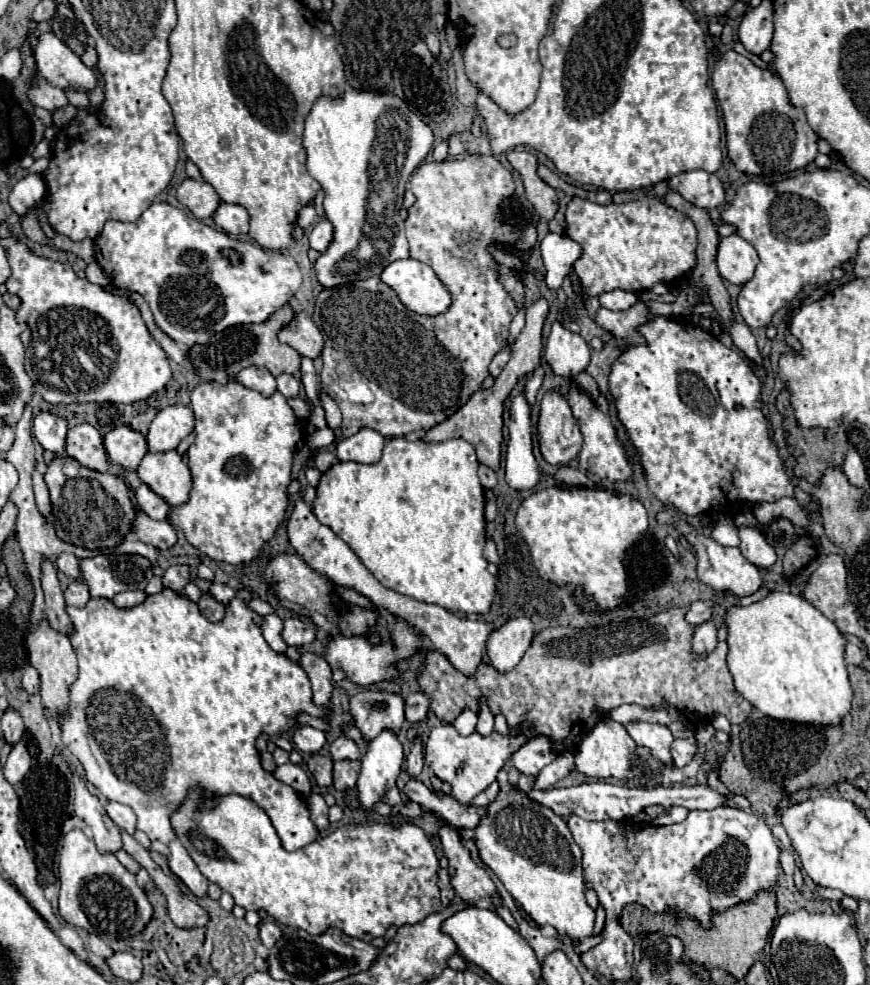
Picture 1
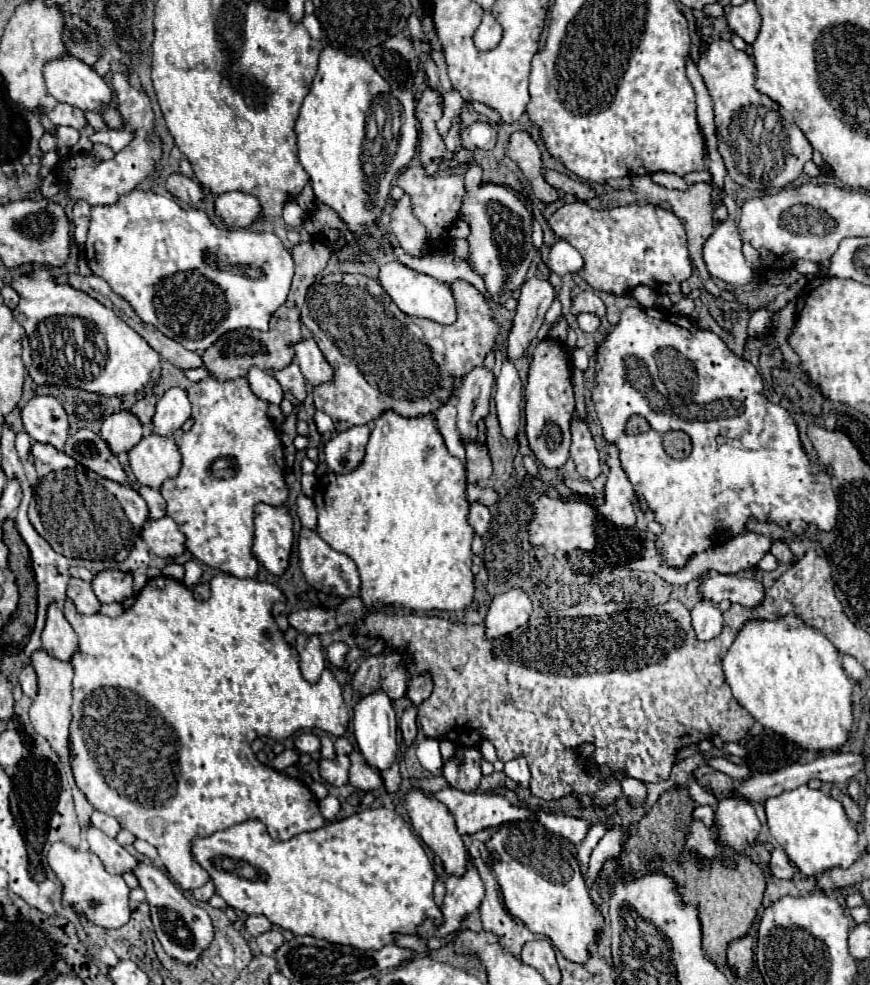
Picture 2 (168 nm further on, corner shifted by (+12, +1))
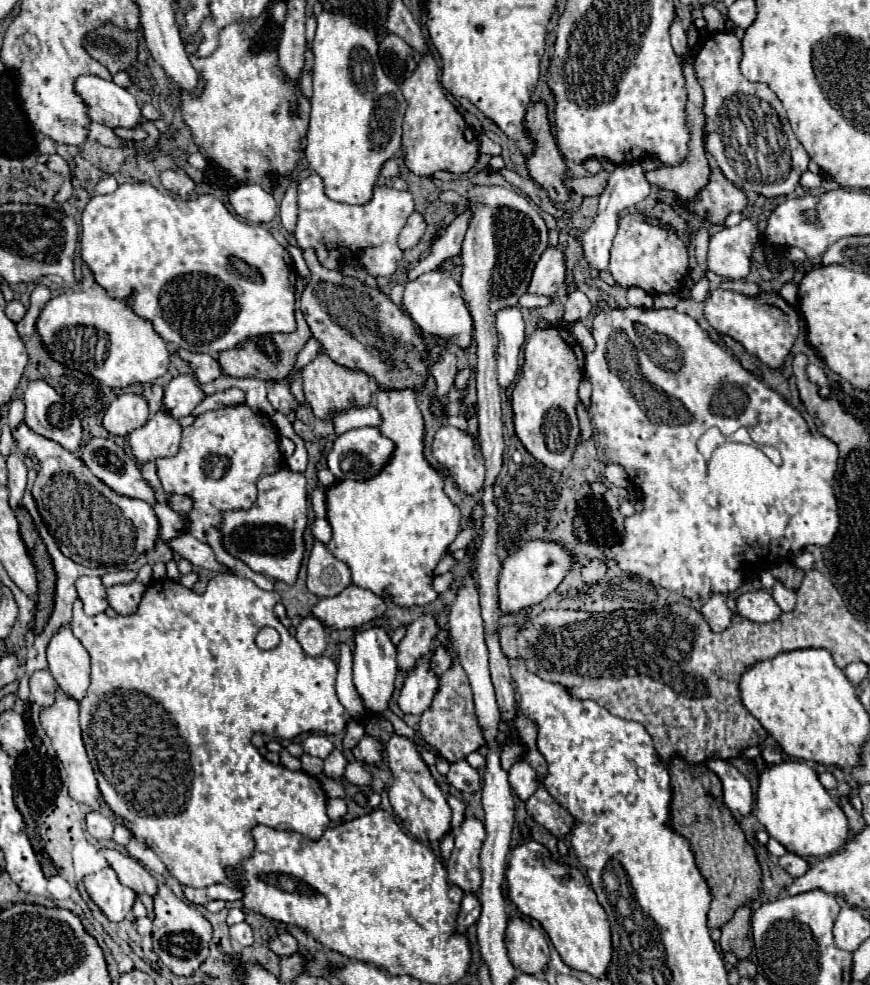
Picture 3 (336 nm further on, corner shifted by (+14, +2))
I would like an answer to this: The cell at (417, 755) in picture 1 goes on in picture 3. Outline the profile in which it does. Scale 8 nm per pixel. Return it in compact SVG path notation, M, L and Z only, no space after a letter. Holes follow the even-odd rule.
M432 652L420 656L414 668L406 674L406 680L398 698L398 706L404 714L422 714L432 704L432 698L438 690L438 676L430 668L430 658L432 658Z

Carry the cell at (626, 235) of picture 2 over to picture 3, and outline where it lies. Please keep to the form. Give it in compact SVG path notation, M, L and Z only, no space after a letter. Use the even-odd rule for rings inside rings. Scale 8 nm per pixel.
M630 212L618 220L618 234L610 252L610 274L624 288L642 288L644 292L664 294L680 292L688 272L688 252L680 236L670 230L650 226L640 220L642 212Z

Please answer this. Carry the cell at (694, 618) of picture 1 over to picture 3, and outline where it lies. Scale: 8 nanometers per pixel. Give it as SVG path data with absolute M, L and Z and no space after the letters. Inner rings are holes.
M766 590L746 592L736 600L736 604L738 604L738 614L740 616L744 616L752 622L758 622L758 624L774 622L782 614L780 606L774 602L772 594L766 592Z

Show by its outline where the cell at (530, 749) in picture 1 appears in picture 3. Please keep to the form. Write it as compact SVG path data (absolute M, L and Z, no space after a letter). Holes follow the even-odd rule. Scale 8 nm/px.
M526 762L514 764L508 774L510 774L510 786L520 800L528 800L540 786L536 772Z

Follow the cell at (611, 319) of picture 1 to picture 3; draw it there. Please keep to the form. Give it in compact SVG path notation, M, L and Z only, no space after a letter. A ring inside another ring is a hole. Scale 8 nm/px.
M578 321L574 325L572 334L586 354L595 349L595 341L592 337L592 334L581 321Z

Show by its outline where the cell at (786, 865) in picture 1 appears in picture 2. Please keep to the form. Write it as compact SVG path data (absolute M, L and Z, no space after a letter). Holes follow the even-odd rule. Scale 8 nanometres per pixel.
M776 847L772 851L772 859L770 859L770 871L774 877L780 877L780 879L792 879L794 875L794 865L790 863L788 855L784 853L782 847Z

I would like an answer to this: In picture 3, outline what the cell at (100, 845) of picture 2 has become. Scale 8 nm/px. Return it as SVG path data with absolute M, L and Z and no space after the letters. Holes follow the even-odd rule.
M104 850L104 852L106 852L106 858L108 858L110 866L118 874L118 880L124 886L132 888L136 894L156 896L158 880L144 866L140 866L134 858L120 854L118 850Z

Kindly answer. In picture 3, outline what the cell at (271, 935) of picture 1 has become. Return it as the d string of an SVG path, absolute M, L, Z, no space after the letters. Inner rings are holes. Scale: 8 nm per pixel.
M284 932L284 934L276 936L276 938L272 938L270 948L272 948L272 952L276 952L278 956L292 956L292 954L298 952L298 942L296 942L296 938L294 938L292 934L286 934L286 932Z

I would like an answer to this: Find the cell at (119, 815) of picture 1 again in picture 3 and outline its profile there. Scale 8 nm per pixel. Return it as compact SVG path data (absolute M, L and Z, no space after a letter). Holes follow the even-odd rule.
M88 812L86 830L88 830L90 836L94 836L98 840L110 840L114 824L106 816L100 816L100 812Z

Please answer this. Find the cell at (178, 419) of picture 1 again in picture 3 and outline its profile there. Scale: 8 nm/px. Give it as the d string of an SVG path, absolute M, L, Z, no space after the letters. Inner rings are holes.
M180 374L164 390L164 406L174 418L182 418L194 412L194 408L206 398L200 384L192 374Z

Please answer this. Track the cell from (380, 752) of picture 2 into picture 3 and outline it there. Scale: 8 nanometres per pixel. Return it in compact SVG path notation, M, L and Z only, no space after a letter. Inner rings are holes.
M368 626L364 630L358 630L354 636L354 684L362 694L364 706L370 712L380 714L388 706L394 692L396 672L396 646L392 644L388 632L382 626Z

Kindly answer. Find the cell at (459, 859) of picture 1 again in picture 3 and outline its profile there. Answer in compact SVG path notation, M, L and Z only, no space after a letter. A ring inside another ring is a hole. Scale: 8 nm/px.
M394 732L386 744L386 752L388 752L388 766L390 766L390 772L394 778L394 782L388 790L394 814L402 820L404 828L418 840L422 840L422 842L442 840L446 836L446 832L450 832L450 818L452 818L450 806L446 802L446 796L442 794L442 790L438 788L432 772L428 770L426 762L422 760L418 746L414 744L412 738L406 738L406 736L400 736Z

